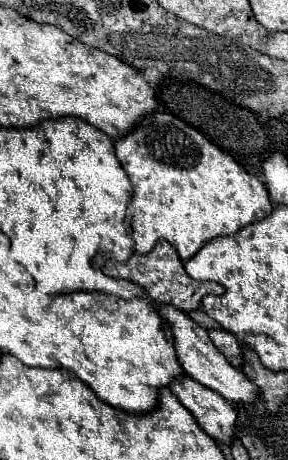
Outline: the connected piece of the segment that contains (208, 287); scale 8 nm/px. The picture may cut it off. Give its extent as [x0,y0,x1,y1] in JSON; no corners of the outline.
[103,242,223,312]

